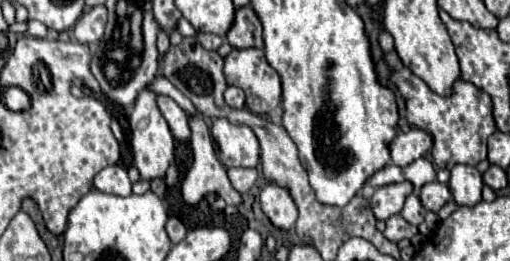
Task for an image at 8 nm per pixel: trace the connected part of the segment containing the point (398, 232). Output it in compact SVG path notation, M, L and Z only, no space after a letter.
M401 215L389 217L389 219L387 219L387 229L383 231L383 235L385 235L389 241L393 241L393 243L397 243L397 241L401 241L401 239L405 239L405 237L411 239L415 233L417 233L417 227L411 225L411 223L407 223Z

